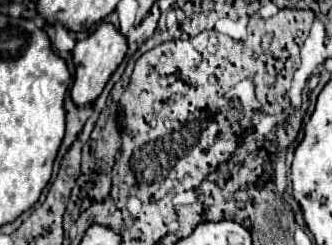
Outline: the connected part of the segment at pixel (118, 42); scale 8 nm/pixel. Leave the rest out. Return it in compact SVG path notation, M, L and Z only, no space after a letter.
M101 22L95 32L91 32L87 38L83 38L75 44L75 48L73 48L75 84L71 88L71 98L75 100L77 106L97 100L97 96L103 92L105 84L109 82L111 74L123 62L125 54L127 54L127 38L111 22Z

